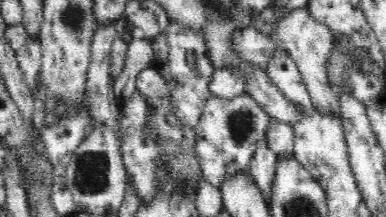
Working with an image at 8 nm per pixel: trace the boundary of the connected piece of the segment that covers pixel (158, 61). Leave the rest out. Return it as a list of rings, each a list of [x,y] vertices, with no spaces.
[[[168,20],[166,30],[160,32],[156,39],[153,39],[154,68],[162,79],[166,81],[169,93],[173,94],[172,100],[176,101],[177,113],[180,120],[191,128],[195,128],[200,121],[203,109],[207,104],[210,95],[210,82],[215,69],[211,67],[207,59],[207,52],[204,52],[203,35],[198,30],[184,30],[178,23]]]

